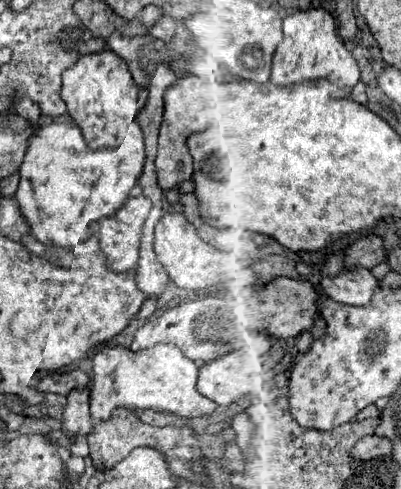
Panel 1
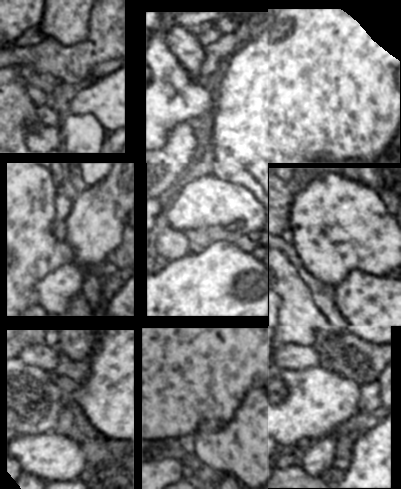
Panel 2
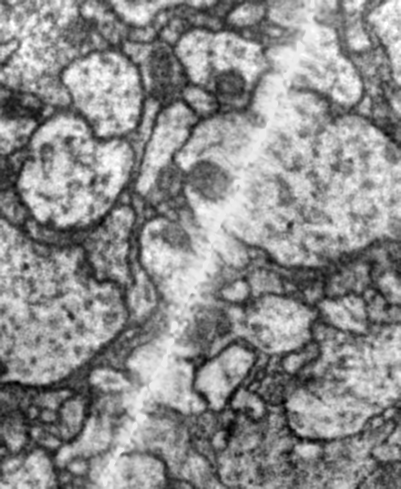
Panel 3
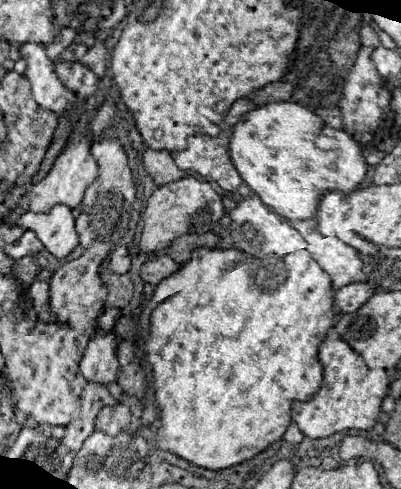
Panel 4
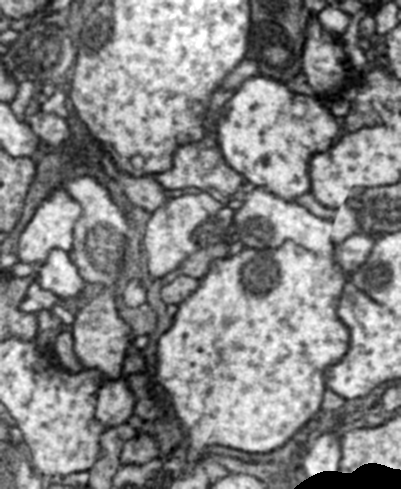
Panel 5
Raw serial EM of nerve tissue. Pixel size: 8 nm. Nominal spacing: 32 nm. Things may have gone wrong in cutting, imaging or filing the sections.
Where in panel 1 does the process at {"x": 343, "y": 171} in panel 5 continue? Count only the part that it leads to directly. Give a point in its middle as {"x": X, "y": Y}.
{"x": 101, "y": 94}

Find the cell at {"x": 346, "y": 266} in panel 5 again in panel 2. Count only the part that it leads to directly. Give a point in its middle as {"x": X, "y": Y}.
{"x": 292, "y": 356}

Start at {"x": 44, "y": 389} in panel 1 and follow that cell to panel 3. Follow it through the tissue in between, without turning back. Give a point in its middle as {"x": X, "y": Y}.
{"x": 50, "y": 399}

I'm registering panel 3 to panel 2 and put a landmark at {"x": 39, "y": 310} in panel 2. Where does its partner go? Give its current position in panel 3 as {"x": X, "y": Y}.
{"x": 368, "y": 310}

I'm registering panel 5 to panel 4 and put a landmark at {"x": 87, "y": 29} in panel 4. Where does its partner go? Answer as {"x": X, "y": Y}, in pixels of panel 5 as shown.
{"x": 42, "y": 76}

